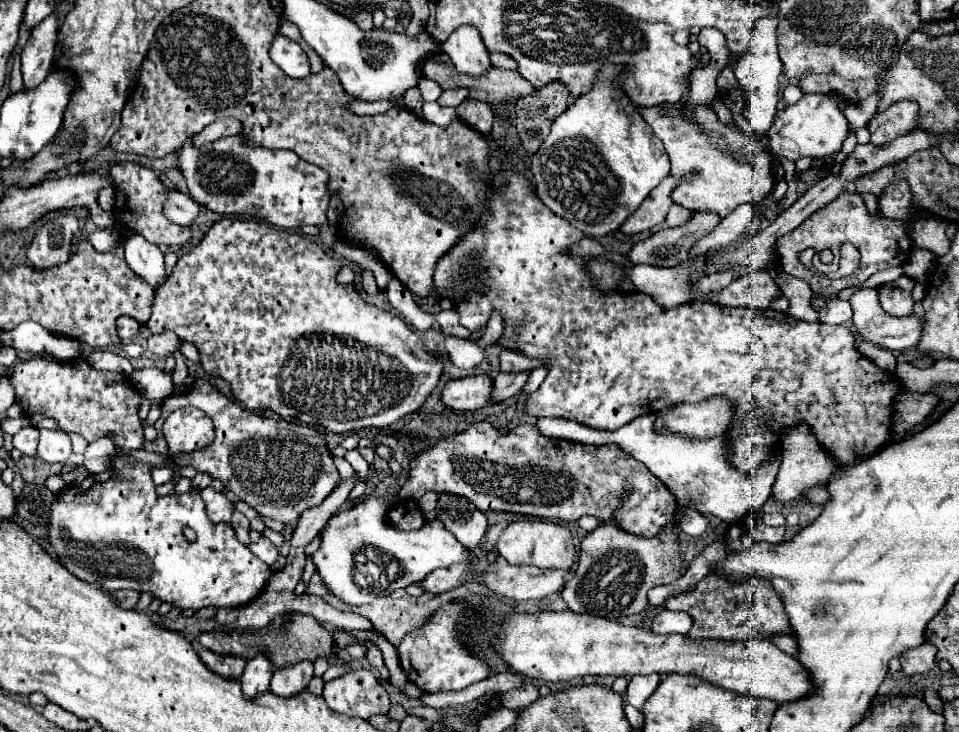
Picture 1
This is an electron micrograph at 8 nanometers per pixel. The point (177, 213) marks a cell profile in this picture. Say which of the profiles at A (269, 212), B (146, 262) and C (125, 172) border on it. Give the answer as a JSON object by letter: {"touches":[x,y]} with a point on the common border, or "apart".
{"A":{"touches":[195,201]},"B":"apart","C":{"touches":[167,216]}}

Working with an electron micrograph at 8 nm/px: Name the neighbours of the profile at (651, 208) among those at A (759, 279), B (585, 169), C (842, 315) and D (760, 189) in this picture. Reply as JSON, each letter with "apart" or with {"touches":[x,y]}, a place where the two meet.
{"A":"apart","B":{"touches":[642,202]},"C":"apart","D":{"touches":[674,188]}}

